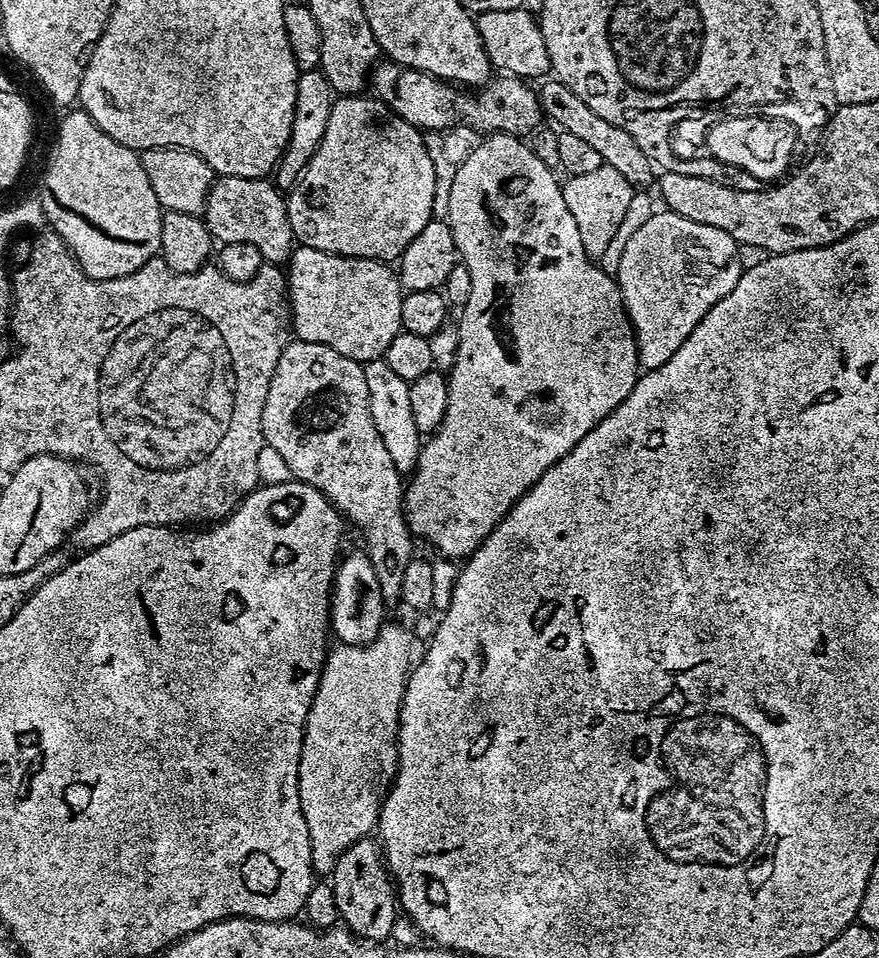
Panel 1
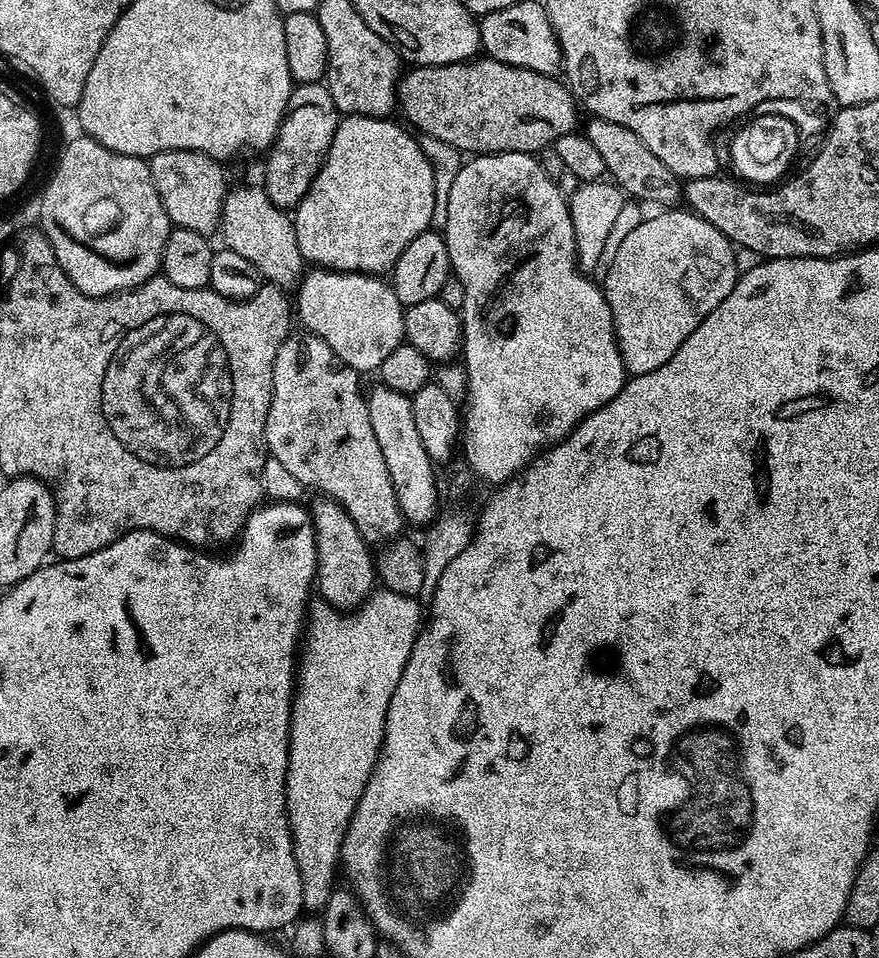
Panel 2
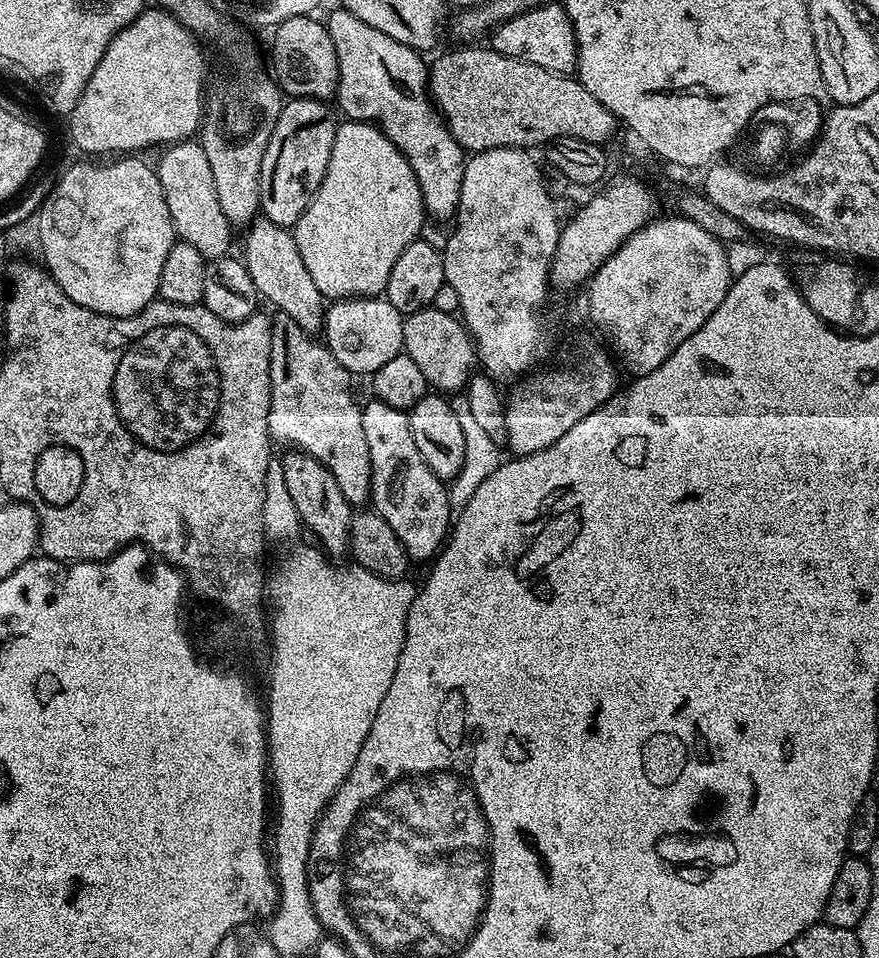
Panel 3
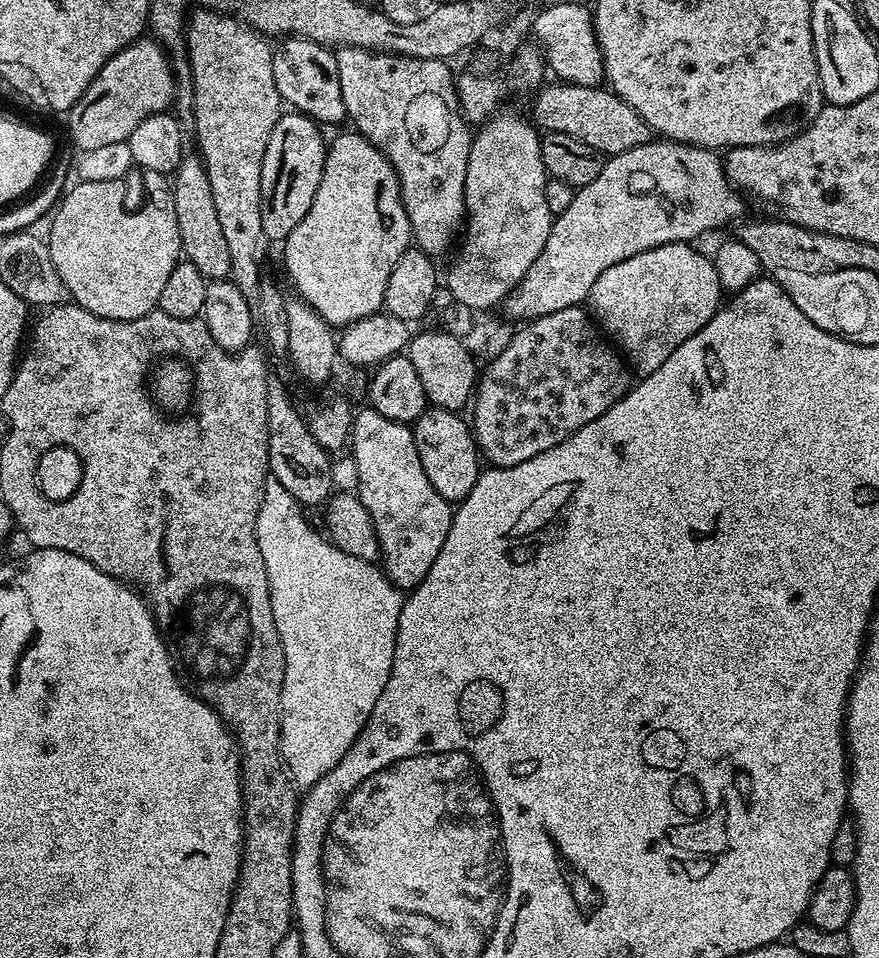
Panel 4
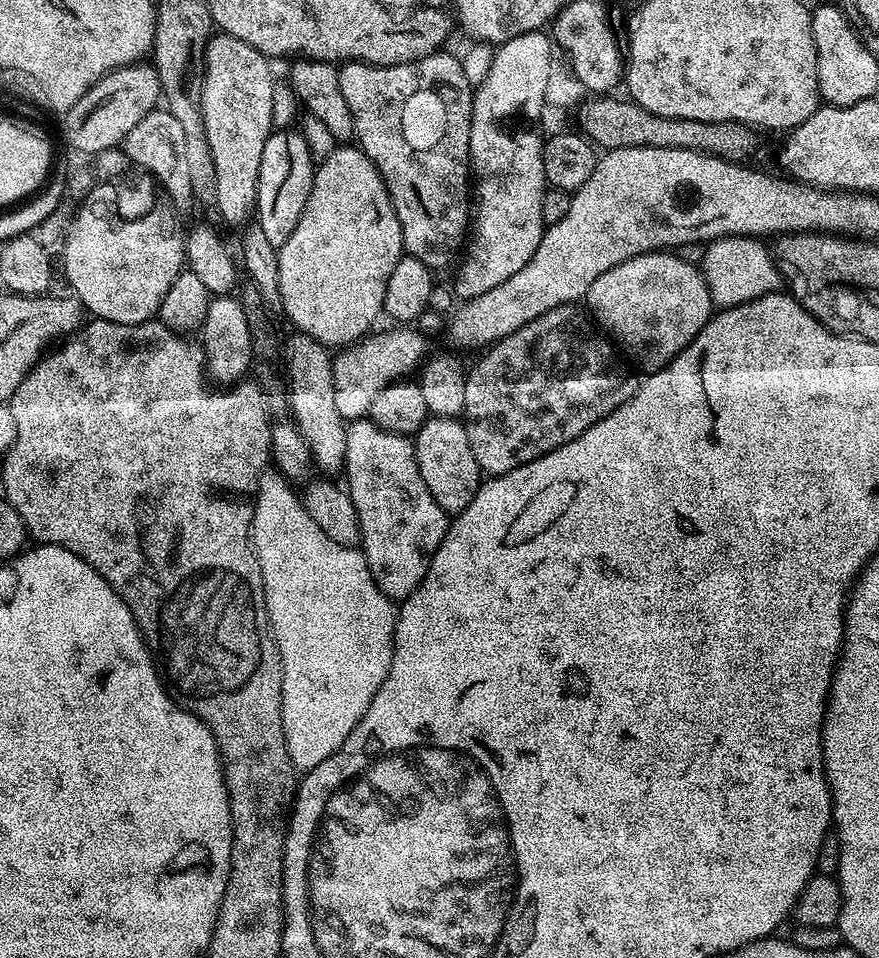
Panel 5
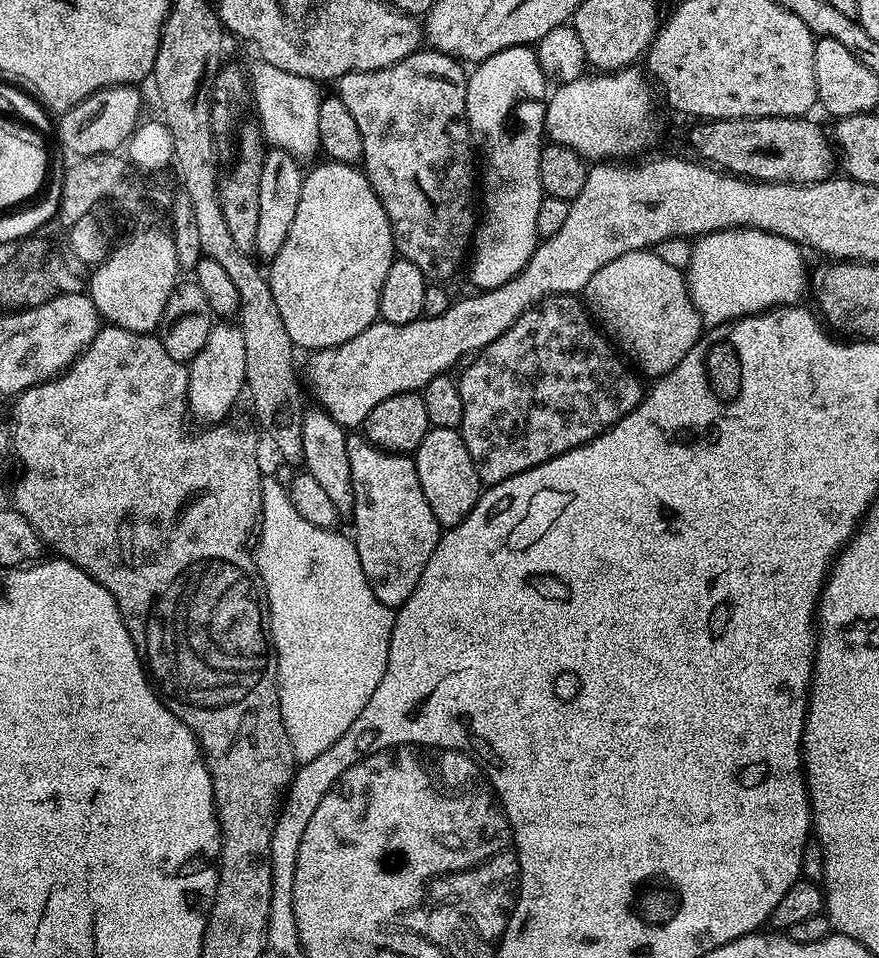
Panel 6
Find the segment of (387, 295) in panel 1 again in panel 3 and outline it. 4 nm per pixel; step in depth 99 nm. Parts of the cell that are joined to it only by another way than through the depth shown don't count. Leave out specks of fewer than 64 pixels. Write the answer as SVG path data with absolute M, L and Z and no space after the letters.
M344 297L333 301L325 311L322 332L324 342L344 369L359 376L370 376L403 351L403 313L383 297Z

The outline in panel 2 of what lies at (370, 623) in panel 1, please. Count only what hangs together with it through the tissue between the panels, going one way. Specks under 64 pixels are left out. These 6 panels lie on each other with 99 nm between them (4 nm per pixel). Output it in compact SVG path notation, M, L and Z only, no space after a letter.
M316 498L310 504L310 515L316 535L315 583L318 592L324 595L321 596L323 603L341 610L355 610L372 595L378 580L373 549L338 502Z

